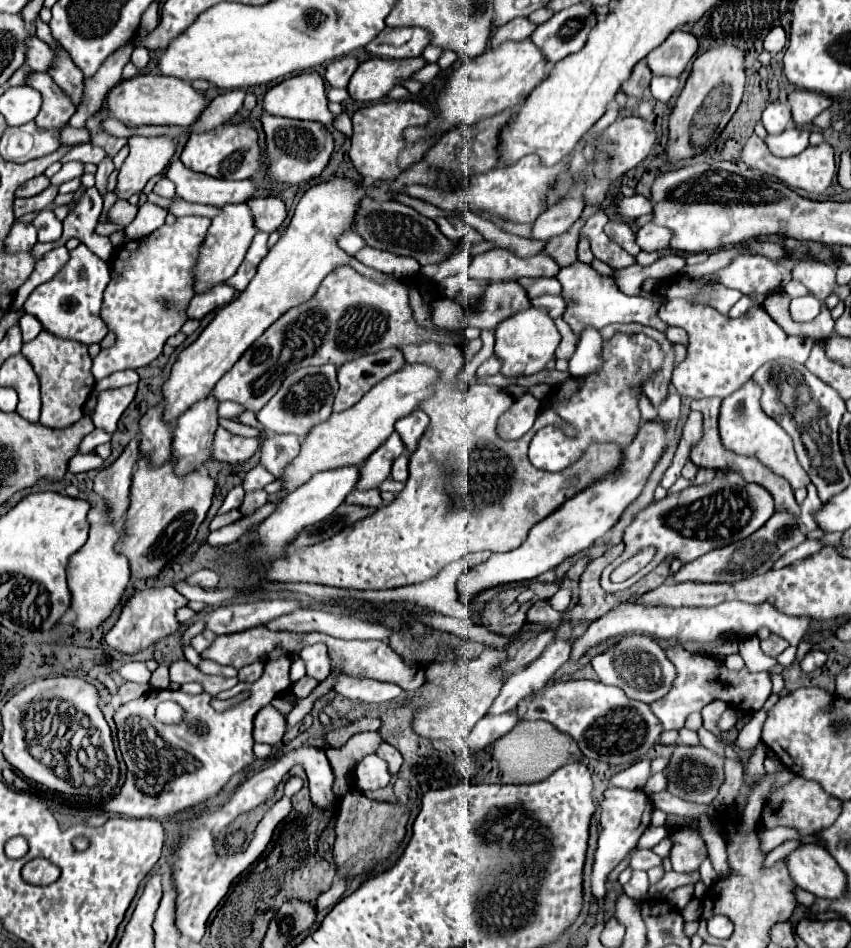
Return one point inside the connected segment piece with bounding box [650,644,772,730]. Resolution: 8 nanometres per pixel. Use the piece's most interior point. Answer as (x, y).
(699, 681)

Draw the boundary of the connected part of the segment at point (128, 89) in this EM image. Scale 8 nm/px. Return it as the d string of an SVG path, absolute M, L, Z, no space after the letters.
M138 74L130 80L122 80L118 86L114 86L108 92L106 106L98 114L102 120L114 118L122 122L128 128L138 128L146 124L156 124L156 126L182 126L188 128L192 126L198 116L204 112L208 106L204 94L192 88L190 82L180 80L180 78L170 78L170 76L158 76L158 74Z

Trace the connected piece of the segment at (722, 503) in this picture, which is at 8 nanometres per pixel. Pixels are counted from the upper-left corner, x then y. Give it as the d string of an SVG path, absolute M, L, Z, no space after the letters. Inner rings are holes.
M724 470L724 476L720 476L720 478L716 476L712 482L706 482L700 486L690 486L674 496L652 502L648 508L644 508L640 514L636 514L634 522L624 532L626 550L622 552L620 558L616 558L612 564L608 564L604 568L600 584L606 592L626 590L634 582L638 582L642 576L646 576L650 570L654 570L666 556L674 554L682 562L692 562L710 550L716 550L726 544L748 538L752 532L762 528L772 514L774 514L774 498L766 488L744 482L744 478L742 478L742 474L738 474L738 470ZM646 546L656 548L656 558L652 558L652 562L648 566L644 566L638 574L634 574L626 582L612 584L610 572L616 566L620 566L624 560L638 554Z

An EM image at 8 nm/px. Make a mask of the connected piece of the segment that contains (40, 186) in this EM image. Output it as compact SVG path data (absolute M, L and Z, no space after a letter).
M42 174L42 176L38 176L38 178L32 178L32 180L28 180L28 182L24 182L22 186L18 186L18 190L16 190L16 196L18 198L30 198L30 196L36 196L36 194L40 194L42 190L46 190L50 186L50 180Z

